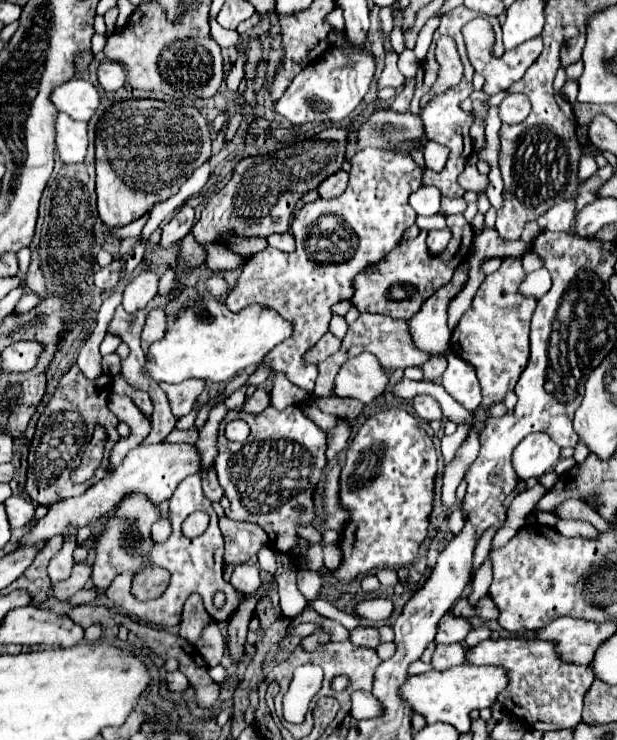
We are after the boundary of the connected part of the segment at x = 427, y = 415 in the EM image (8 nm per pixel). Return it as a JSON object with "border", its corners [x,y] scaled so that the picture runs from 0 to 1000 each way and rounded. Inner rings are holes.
{"border":[[[699,535],[669,538],[669,551],[673,551],[676,562],[682,562],[686,568],[695,568],[695,570],[699,568],[715,568],[715,551]]]}

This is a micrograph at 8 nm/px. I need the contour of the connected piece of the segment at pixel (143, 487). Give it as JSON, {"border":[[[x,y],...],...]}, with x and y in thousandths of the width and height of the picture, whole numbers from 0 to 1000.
{"border":[[[258,597],[258,600],[245,600],[245,603],[219,603],[180,641],[173,641],[167,649],[151,654],[138,668],[131,668],[125,673],[109,673],[109,676],[89,678],[79,686],[79,695],[50,714],[50,719],[41,724],[34,738],[60,738],[66,743],[73,738],[73,732],[83,724],[99,722],[109,708],[122,708],[125,714],[135,714],[135,711],[167,700],[170,695],[180,695],[186,689],[186,684],[193,681],[193,676],[209,665],[238,668],[251,681],[261,681],[264,676],[277,673],[277,668],[284,665],[284,659],[290,657],[290,651],[300,643],[319,641],[323,635],[326,635],[326,616],[323,616],[323,608],[316,600]]]}

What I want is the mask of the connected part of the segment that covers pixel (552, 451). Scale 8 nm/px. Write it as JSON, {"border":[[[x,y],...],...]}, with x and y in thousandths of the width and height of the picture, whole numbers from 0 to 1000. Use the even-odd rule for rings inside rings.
{"border":[[[880,584],[857,586],[831,611],[831,630],[844,649],[861,643],[874,646],[883,638],[896,635],[906,624],[909,605]]]}

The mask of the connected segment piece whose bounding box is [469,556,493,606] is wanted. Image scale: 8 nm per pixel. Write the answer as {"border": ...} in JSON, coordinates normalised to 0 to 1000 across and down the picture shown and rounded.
{"border":[[[789,751],[786,759],[783,759],[783,762],[776,765],[776,770],[770,773],[767,786],[763,786],[767,800],[763,800],[763,805],[760,805],[760,814],[765,819],[775,816],[776,808],[789,805],[789,797],[793,797],[793,789],[796,789],[796,778],[799,778],[799,773],[796,773],[796,751]]]}

